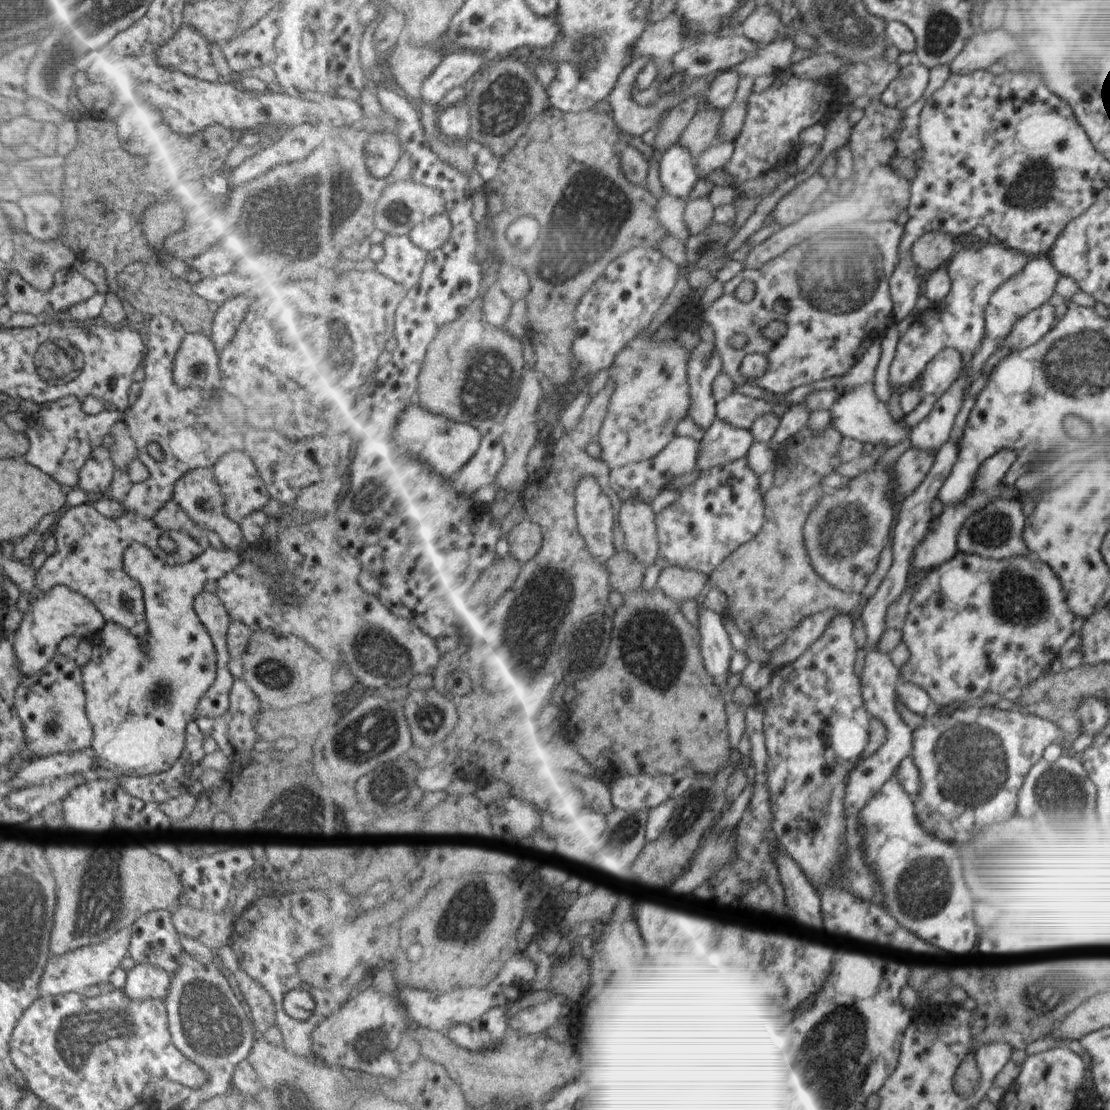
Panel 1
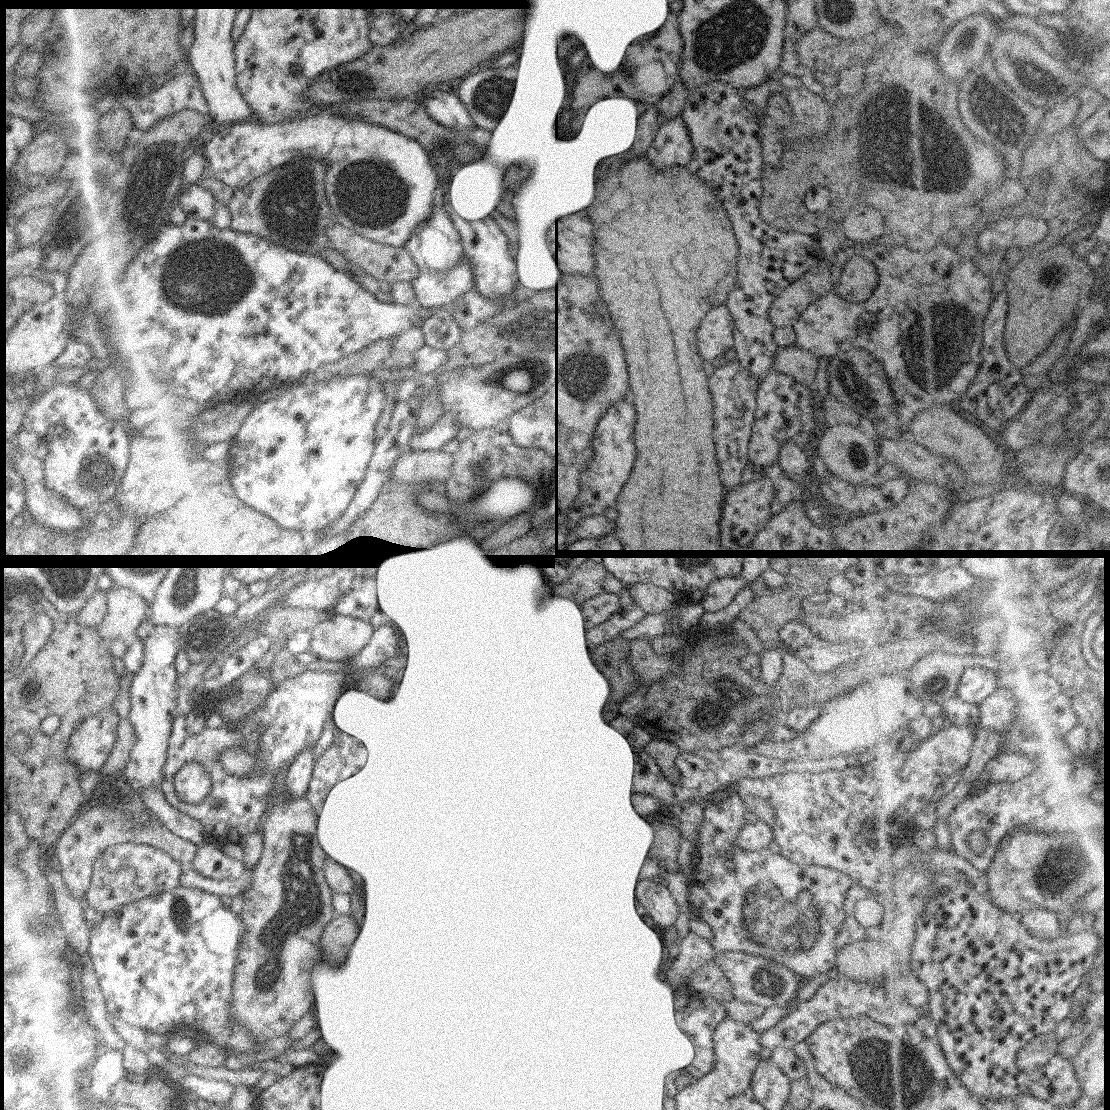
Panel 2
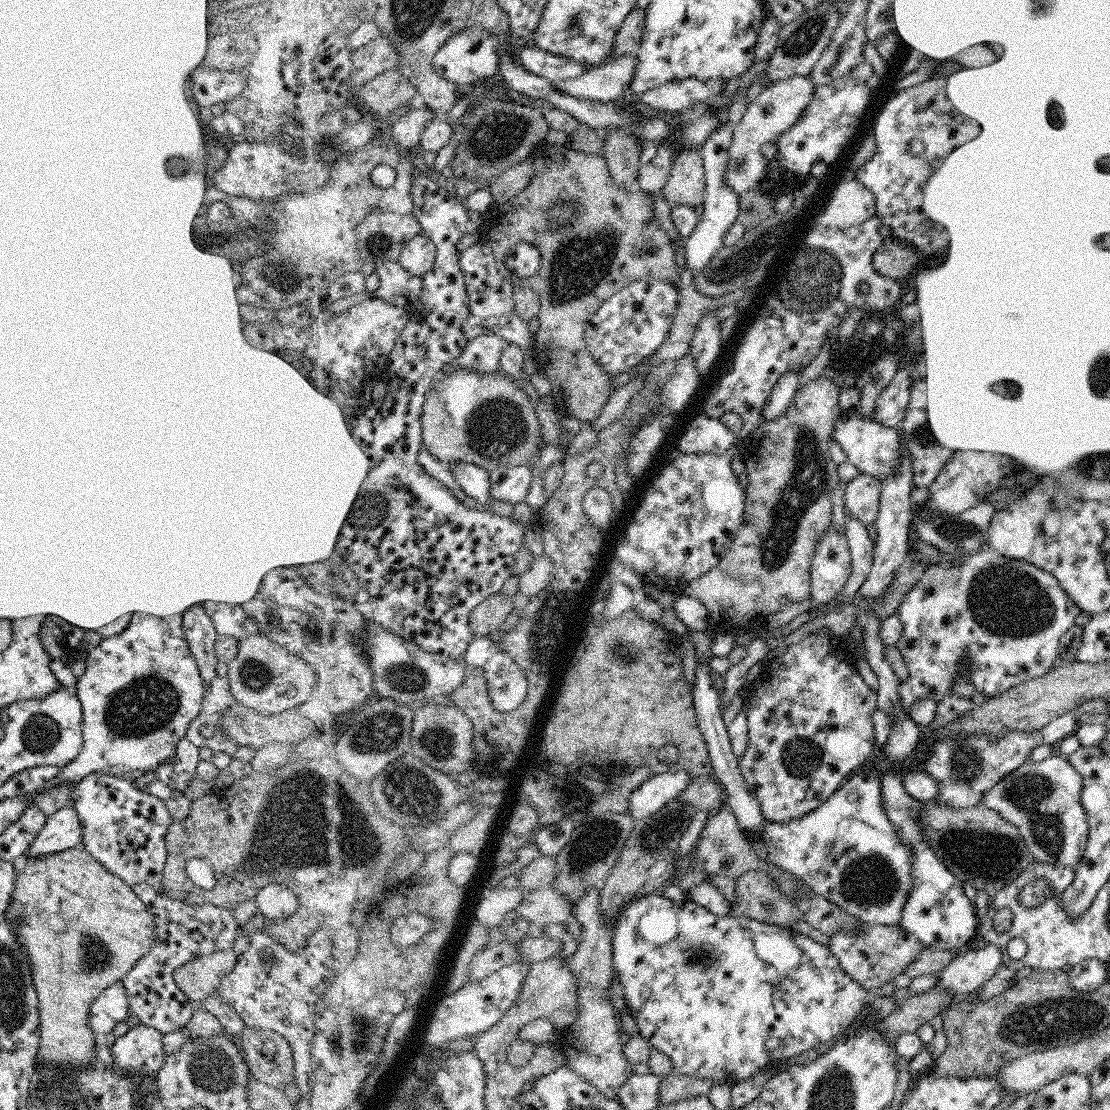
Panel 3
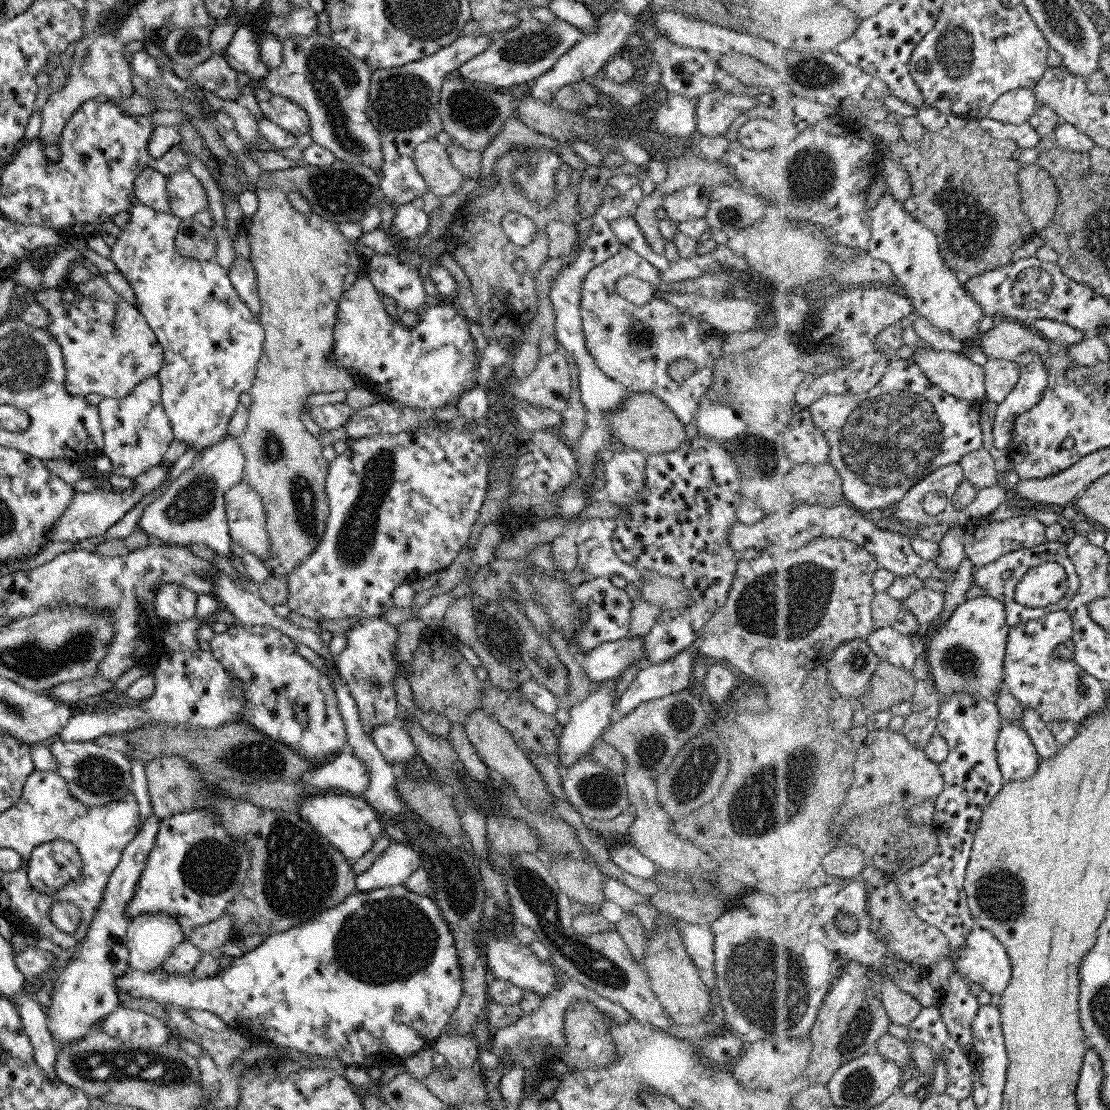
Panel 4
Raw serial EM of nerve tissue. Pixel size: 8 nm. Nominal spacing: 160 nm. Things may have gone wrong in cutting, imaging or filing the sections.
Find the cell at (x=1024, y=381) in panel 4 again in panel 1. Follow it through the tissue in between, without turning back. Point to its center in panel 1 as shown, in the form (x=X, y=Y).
(x=95, y=475)

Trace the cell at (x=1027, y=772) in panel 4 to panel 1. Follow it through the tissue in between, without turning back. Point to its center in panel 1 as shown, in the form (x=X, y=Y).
(x=7, y=938)

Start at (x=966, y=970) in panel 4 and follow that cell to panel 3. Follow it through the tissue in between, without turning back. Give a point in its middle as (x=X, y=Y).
(x=112, y=1007)

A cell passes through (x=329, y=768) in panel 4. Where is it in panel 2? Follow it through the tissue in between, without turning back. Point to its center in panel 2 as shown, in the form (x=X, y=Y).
(x=213, y=54)

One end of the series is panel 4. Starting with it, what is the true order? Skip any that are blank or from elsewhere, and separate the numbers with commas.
4, 2, 3, 1

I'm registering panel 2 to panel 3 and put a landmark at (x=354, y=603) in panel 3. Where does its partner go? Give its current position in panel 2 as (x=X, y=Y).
(x=923, y=1043)

